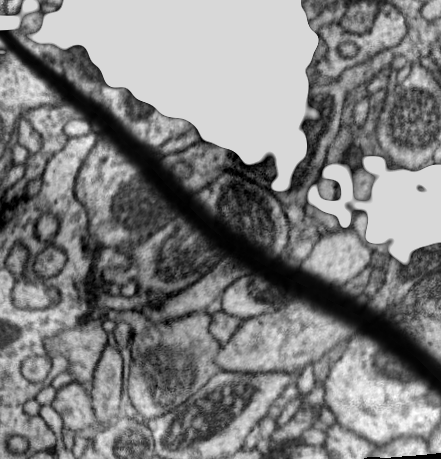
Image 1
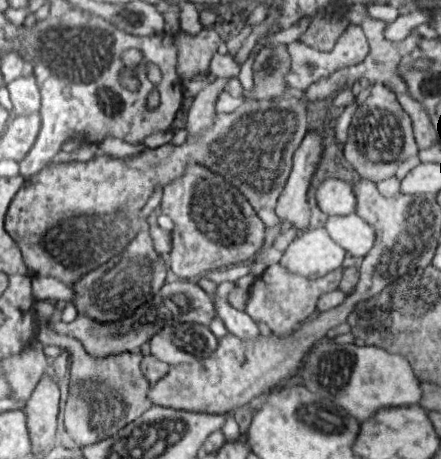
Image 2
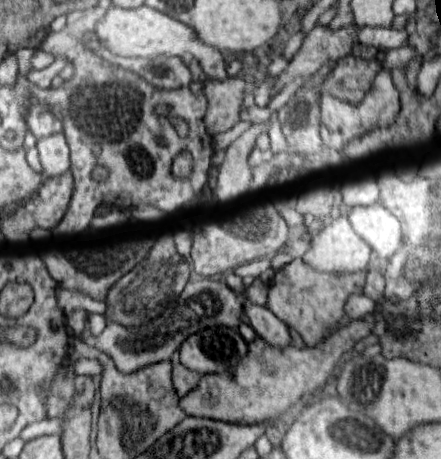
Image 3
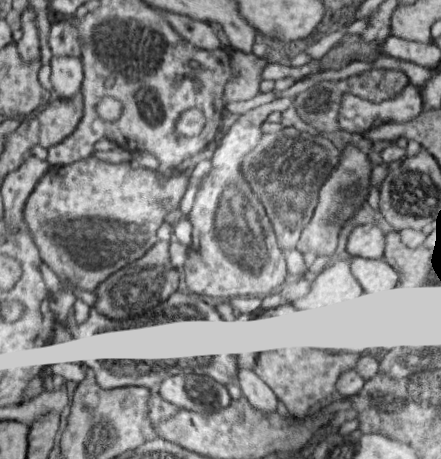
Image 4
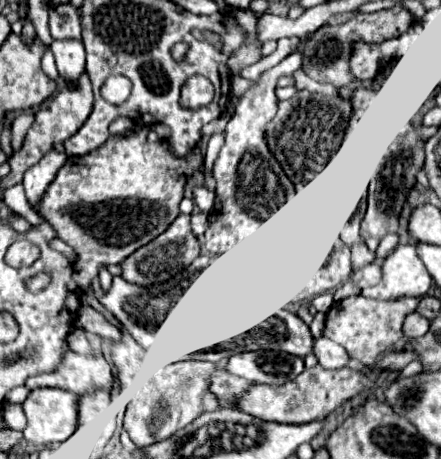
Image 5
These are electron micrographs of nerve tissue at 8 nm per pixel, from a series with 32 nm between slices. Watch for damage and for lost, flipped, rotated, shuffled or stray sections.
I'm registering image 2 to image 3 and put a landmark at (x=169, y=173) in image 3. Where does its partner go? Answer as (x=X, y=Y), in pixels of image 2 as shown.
(x=137, y=111)

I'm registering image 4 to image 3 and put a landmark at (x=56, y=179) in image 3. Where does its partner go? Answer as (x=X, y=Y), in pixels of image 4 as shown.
(x=64, y=103)

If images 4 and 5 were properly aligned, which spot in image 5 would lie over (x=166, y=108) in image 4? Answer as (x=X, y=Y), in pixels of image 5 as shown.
(x=171, y=77)

